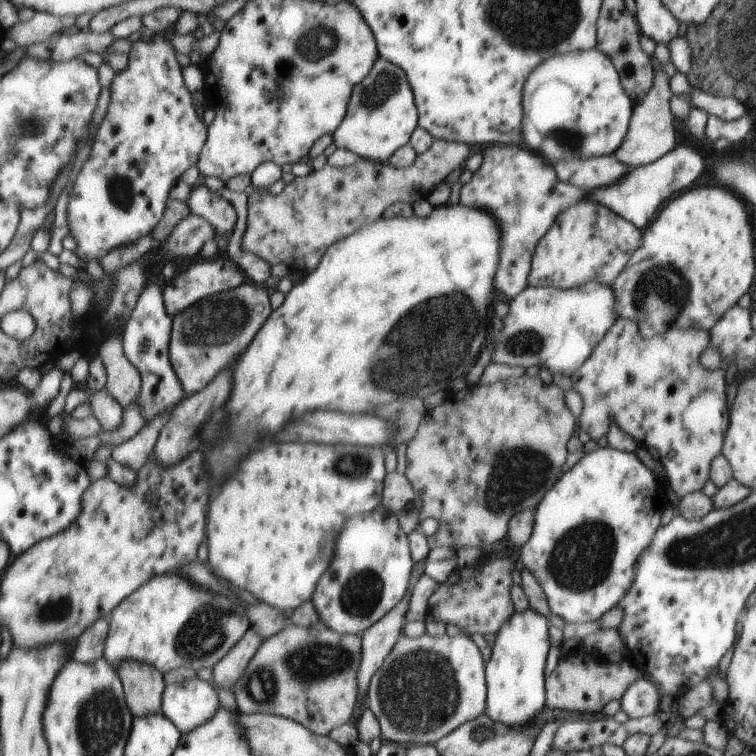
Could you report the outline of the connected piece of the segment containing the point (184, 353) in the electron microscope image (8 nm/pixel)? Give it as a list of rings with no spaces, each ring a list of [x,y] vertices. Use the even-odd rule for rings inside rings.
[[[243,282],[236,288],[201,298],[200,302],[195,302],[186,312],[172,317],[169,358],[186,396],[202,391],[214,378],[214,374],[218,374],[234,360],[234,356],[242,354],[248,348],[250,340],[270,316],[272,308],[268,295],[269,290],[266,287]],[[210,346],[212,352],[208,354]]]

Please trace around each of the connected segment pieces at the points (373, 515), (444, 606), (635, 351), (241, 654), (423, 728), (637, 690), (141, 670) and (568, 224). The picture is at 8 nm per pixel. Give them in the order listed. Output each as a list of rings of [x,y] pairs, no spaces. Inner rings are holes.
[[[380,504],[372,509],[372,512],[345,519],[344,526],[334,544],[333,558],[320,577],[310,602],[320,622],[328,628],[339,633],[361,634],[402,600],[409,586],[413,566],[408,535],[402,530],[398,517]]]
[[[511,559],[492,560],[484,566],[468,565],[462,569],[457,568],[447,576],[445,581],[439,582],[438,588],[429,598],[430,615],[446,624],[456,624],[463,632],[470,635],[474,633],[488,634],[497,632],[500,625],[515,611],[511,597],[511,586],[514,584],[511,570],[518,567],[516,561]]]
[[[618,318],[595,351],[571,374],[572,388],[583,398],[579,416],[581,430],[602,443],[610,422],[616,422],[620,430],[638,442],[640,449],[656,448],[670,488],[679,498],[703,490],[709,479],[711,462],[721,454],[730,424],[726,370],[704,370],[699,361],[699,356],[710,346],[711,336],[707,330],[674,327],[645,339],[632,319]]]
[[[248,627],[244,636],[213,666],[214,684],[232,689],[262,643],[255,628]]]
[[[426,632],[418,638],[399,637],[371,678],[366,708],[379,720],[383,740],[399,745],[434,745],[461,724],[476,720],[485,710],[486,699],[485,662],[474,641],[464,633],[433,636]]]
[[[642,677],[622,695],[621,709],[630,719],[639,719],[657,714],[660,702],[659,690],[653,686],[653,682]]]
[[[132,659],[123,660],[117,670],[124,692],[127,694],[127,703],[132,704],[131,712],[134,717],[141,717],[162,712],[163,692],[166,690],[166,679],[163,673],[152,665]]]
[[[590,199],[579,200],[559,212],[548,232],[538,241],[527,284],[530,287],[571,289],[597,280],[610,285],[640,246],[642,231],[607,206]]]

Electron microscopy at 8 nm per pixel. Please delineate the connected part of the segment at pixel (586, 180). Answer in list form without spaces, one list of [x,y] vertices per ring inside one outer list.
[[[615,154],[580,160],[560,161],[553,165],[556,176],[565,183],[581,189],[609,187],[629,175],[631,166],[625,165]]]

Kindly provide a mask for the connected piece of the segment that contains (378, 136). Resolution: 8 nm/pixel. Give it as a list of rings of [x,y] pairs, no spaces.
[[[380,57],[364,80],[353,88],[345,117],[333,132],[333,142],[338,149],[349,150],[360,158],[386,163],[396,149],[409,144],[413,130],[418,127],[418,119],[405,72],[388,59]]]

